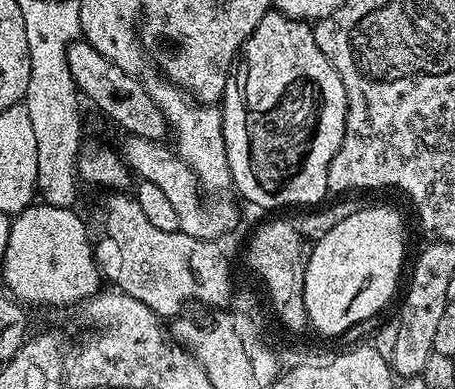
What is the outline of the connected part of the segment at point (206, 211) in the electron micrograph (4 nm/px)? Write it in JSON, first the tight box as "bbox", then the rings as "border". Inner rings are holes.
{"bbox":[123,137,241,240],"border":[[[126,137],[123,157],[126,166],[140,181],[155,184],[168,197],[170,204],[179,216],[179,230],[187,236],[195,236],[199,240],[221,240],[237,226],[241,214],[233,202],[217,202],[214,206],[205,206],[201,185],[197,182],[195,172],[177,157],[176,149],[170,148],[164,141],[156,142],[146,138]]]}

